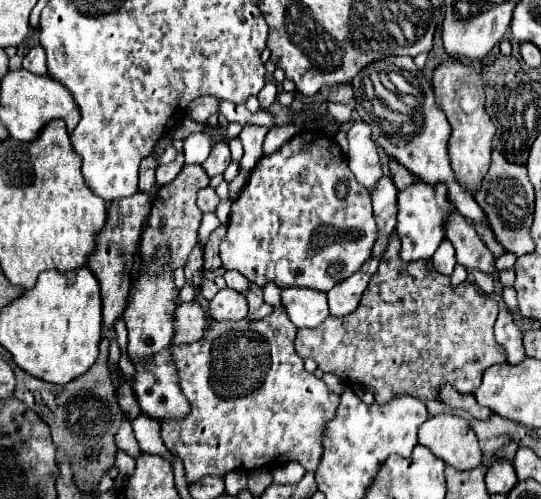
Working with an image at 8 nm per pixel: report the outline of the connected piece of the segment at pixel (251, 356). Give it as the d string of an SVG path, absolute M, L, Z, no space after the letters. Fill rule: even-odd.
M268 283L263 288L263 297L266 303L273 304L274 311L264 317L264 319L258 319L258 321L250 321L250 319L242 319L242 321L208 321L206 325L206 331L204 331L204 337L192 345L176 345L172 347L172 357L178 365L178 373L180 373L180 387L184 391L184 395L188 397L190 401L190 415L186 419L180 419L180 421L166 421L162 425L162 441L164 445L174 451L180 461L184 463L184 473L186 473L186 483L196 483L200 481L202 477L208 477L208 475L226 475L230 471L252 471L254 467L270 467L270 471L282 467L284 463L288 461L296 461L300 463L306 471L316 471L318 463L320 463L320 455L322 455L322 447L320 447L320 439L322 439L322 433L324 433L324 427L328 421L332 421L336 417L336 409L340 405L340 395L328 391L328 387L324 385L322 379L318 379L314 373L308 373L304 369L304 359L298 357L298 353L294 351L294 339L296 339L296 327L294 323L288 319L286 311L284 311L284 305L282 305L281 295L282 289L280 289L275 283Z

